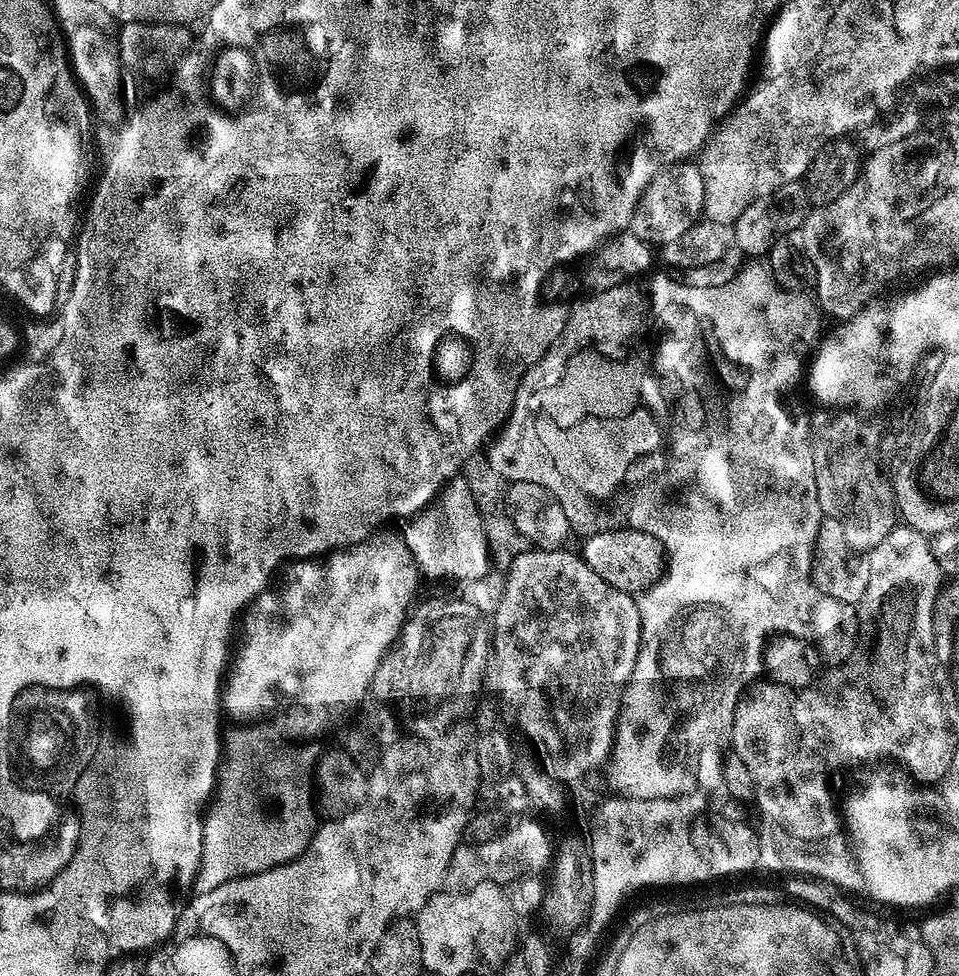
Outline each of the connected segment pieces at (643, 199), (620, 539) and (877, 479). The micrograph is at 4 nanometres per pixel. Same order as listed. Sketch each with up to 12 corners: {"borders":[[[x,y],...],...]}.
{"borders":[[[695,167],[664,170],[632,211],[631,235],[663,246],[698,223]],[[632,528],[583,537],[578,555],[602,581],[639,594],[666,558]],[[856,414],[812,420],[816,501],[864,554],[897,527],[878,440]]]}

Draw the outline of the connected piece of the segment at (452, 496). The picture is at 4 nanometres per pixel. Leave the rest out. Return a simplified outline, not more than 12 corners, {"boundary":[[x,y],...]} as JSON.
{"boundary":[[467,483],[443,489],[440,529],[412,548],[421,577],[490,569],[482,509]]}

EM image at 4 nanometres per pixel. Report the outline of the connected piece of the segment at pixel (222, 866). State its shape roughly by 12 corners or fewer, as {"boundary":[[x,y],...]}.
{"boundary":[[223,741],[191,890],[262,874],[314,831],[308,746]]}

